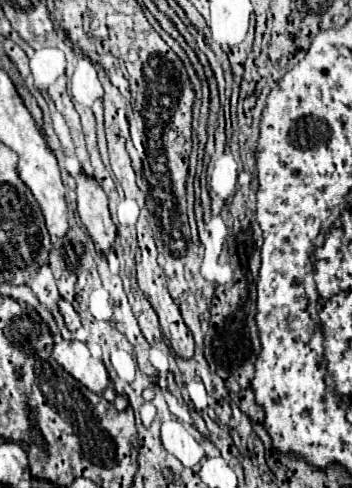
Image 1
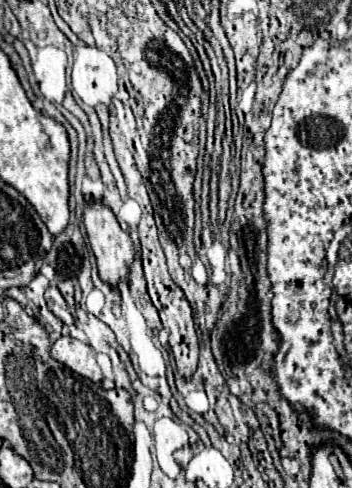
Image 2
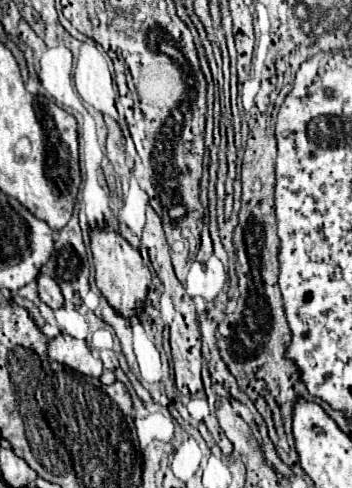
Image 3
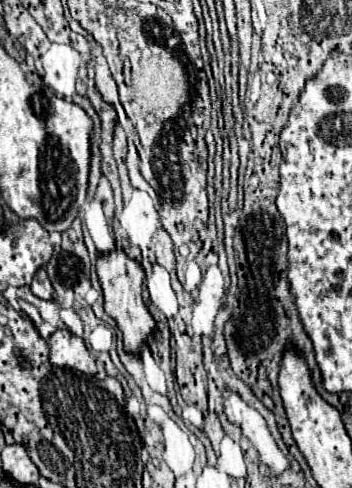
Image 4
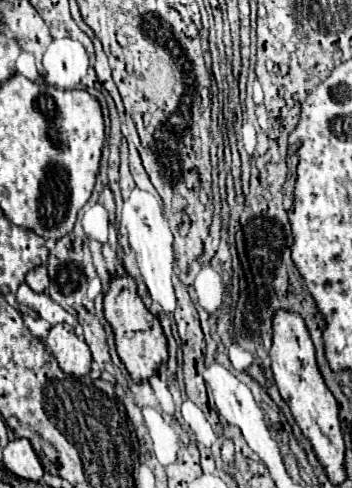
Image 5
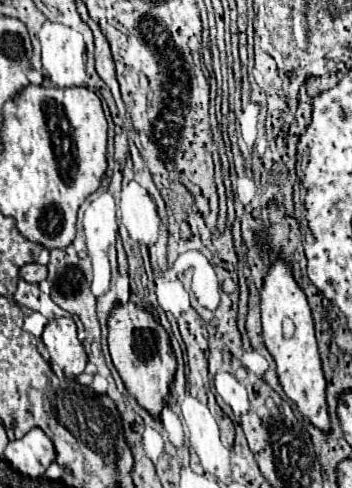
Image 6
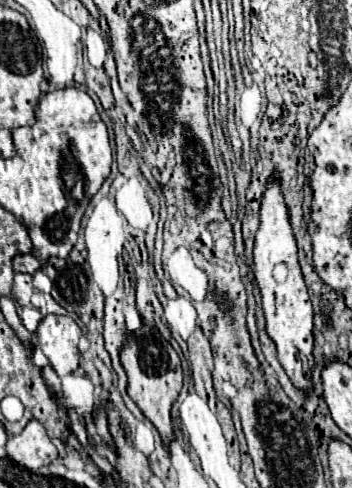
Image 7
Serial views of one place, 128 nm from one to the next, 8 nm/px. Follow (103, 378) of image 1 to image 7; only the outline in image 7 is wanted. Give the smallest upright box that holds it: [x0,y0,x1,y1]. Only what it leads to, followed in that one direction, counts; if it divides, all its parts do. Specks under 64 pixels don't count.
[34,314,82,376]

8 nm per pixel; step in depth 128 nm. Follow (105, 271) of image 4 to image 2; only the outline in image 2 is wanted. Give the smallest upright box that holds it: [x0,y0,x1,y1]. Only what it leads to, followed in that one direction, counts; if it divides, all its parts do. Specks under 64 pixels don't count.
[84,202,136,288]

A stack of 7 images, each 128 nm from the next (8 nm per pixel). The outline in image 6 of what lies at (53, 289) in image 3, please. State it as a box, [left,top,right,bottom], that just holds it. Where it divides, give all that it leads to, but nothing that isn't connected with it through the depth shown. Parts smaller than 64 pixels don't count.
[20,264,46,284]

